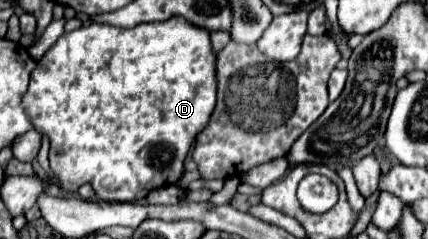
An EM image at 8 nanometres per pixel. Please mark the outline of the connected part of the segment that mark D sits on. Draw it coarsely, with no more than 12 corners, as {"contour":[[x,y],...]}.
{"contour":[[183,18],[63,34],[23,108],[67,194],[175,184],[215,108]]}

